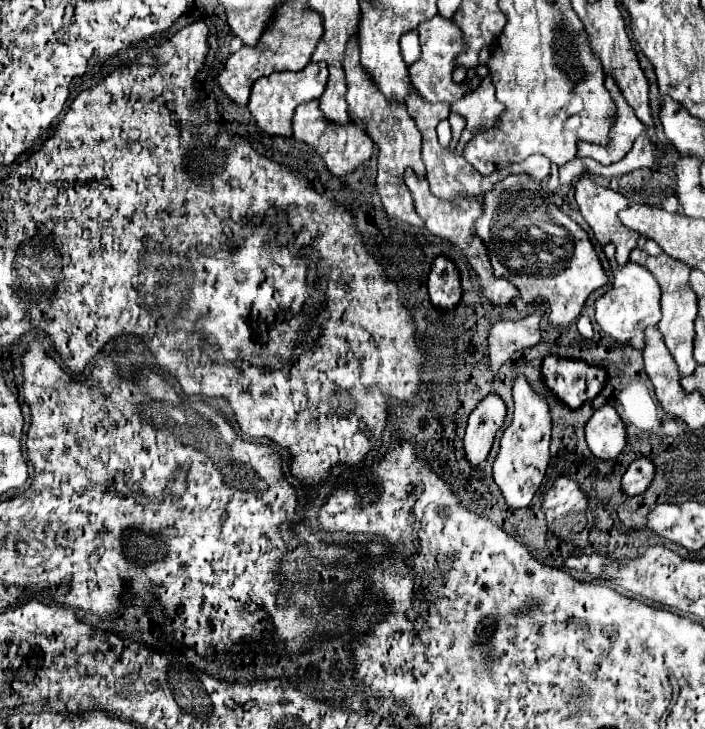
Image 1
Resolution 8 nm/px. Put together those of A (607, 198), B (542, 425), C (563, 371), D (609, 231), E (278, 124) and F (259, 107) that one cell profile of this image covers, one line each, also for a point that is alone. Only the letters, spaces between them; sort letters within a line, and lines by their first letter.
A D
B
C
E F

